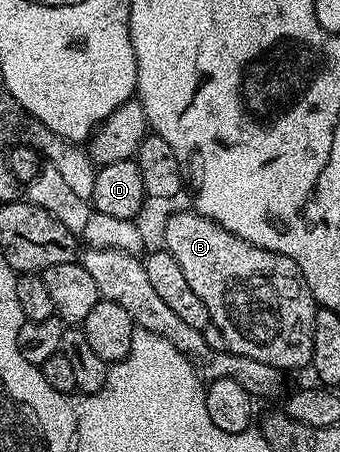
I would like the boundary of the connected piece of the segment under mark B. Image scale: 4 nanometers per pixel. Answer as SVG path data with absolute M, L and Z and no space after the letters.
M196 210L177 211L165 223L164 246L179 261L191 289L195 289L199 301L207 305L209 322L219 327L226 338L228 350L267 365L280 367L292 373L296 367L308 368L313 362L313 326L318 304L295 261L291 257L268 251L262 247L235 237L223 225L197 214Z

